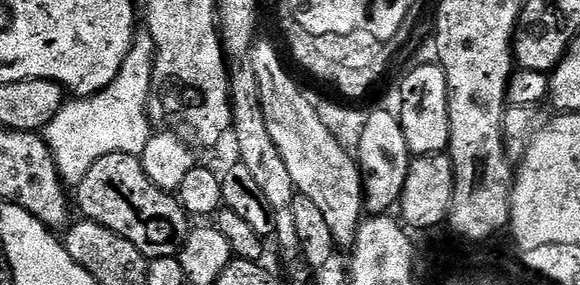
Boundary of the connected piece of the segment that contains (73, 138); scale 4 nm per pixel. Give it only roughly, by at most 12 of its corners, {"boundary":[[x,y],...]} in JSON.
{"boundary":[[152,40],[42,130],[65,185],[106,154],[143,157]]}

